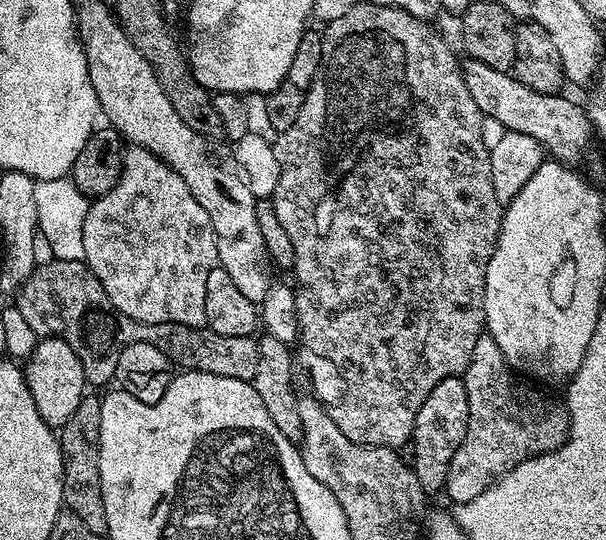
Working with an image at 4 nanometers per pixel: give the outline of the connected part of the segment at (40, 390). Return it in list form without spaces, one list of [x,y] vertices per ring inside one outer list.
[[[46,336],[40,338],[31,356],[26,360],[23,370],[25,384],[31,390],[31,397],[35,400],[35,407],[39,415],[49,427],[60,429],[72,413],[79,407],[87,391],[85,375],[81,369],[81,359],[76,348],[61,336]]]

